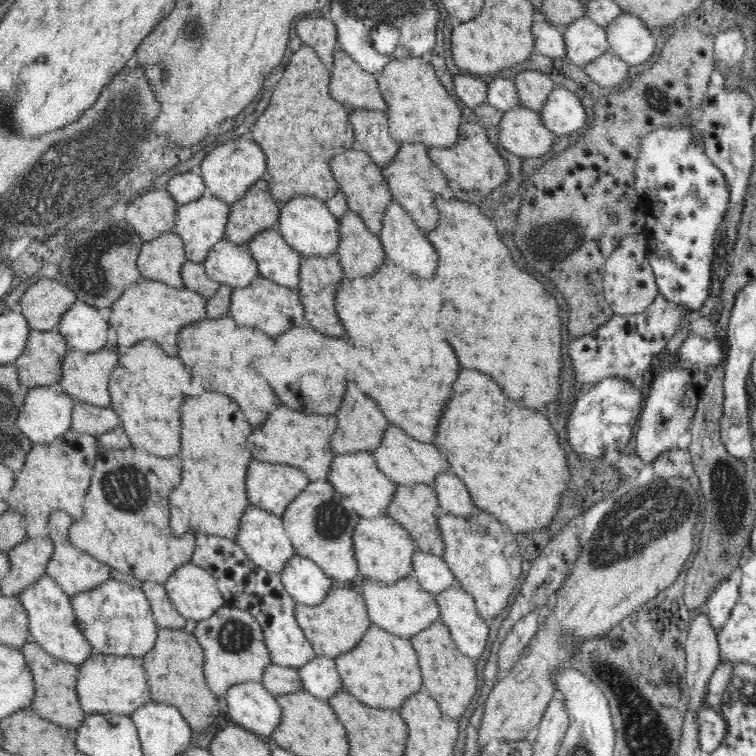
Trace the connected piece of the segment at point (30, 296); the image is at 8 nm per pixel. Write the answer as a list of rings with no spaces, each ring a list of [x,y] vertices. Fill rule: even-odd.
[[[42,280],[32,282],[19,304],[32,330],[57,331],[61,316],[76,302],[76,294],[64,283]]]

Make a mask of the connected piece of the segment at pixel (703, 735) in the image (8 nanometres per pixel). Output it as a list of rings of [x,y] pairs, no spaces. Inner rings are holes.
[[[708,705],[700,708],[696,712],[696,717],[698,717],[696,723],[700,729],[698,741],[700,741],[701,750],[712,753],[725,736],[724,719],[721,718],[719,710],[712,709]]]

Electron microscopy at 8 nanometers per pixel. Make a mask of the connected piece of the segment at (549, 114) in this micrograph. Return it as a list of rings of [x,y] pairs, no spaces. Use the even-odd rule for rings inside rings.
[[[566,87],[552,89],[538,112],[545,130],[561,138],[584,128],[584,105],[578,96]]]

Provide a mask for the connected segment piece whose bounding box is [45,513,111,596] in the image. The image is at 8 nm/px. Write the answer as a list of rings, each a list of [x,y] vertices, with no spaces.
[[[58,513],[53,515],[52,524],[49,526],[49,535],[53,544],[53,555],[48,560],[48,564],[45,565],[45,573],[50,578],[53,578],[67,595],[73,596],[74,593],[92,589],[96,585],[101,584],[102,581],[111,578],[111,567],[73,546],[68,538],[69,524],[72,524],[72,518],[67,514]]]

